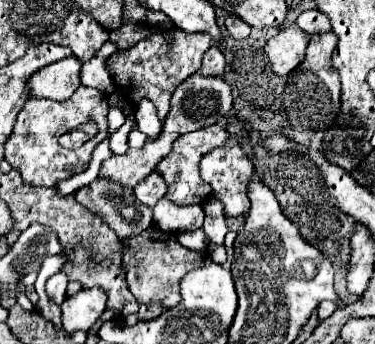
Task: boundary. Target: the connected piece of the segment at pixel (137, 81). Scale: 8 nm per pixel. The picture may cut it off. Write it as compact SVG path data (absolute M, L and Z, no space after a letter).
M176 29L170 35L152 35L146 41L136 43L128 51L116 51L106 59L106 69L122 93L122 97L136 109L142 99L150 99L156 107L160 121L164 121L174 89L200 69L202 55L210 47L210 35L190 35Z

